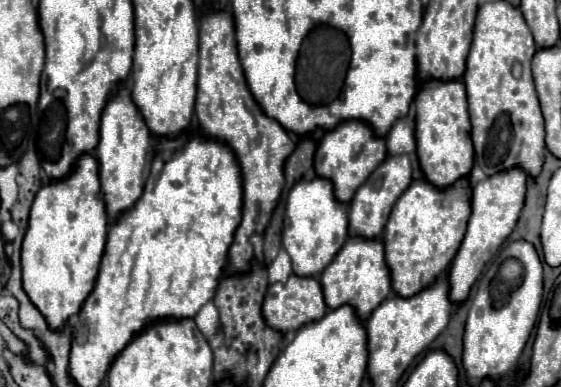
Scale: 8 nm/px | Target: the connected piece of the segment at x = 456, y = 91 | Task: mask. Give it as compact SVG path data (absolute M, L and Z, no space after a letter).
M454 79L422 81L418 87L414 105L416 105L416 145L418 145L416 153L420 159L422 171L432 185L444 189L456 179L468 175L472 169L472 159L474 159L464 83Z

